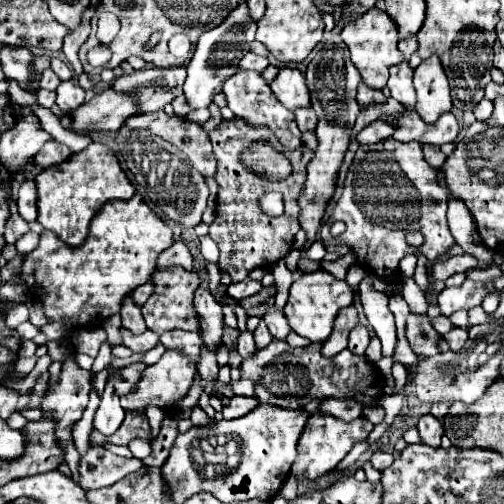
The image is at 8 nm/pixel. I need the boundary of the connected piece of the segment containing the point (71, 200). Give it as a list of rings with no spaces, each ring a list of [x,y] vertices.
[[[90,143],[84,151],[74,153],[52,169],[42,169],[34,179],[38,187],[38,223],[72,247],[84,243],[90,221],[104,203],[114,199],[128,201],[134,195],[134,187],[120,169],[116,155],[102,143]]]

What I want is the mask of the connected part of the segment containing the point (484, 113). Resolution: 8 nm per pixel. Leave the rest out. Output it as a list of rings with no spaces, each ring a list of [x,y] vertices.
[[[482,99],[478,103],[478,107],[474,109],[474,115],[476,115],[478,121],[488,121],[490,115],[492,115],[492,109],[494,109],[494,103],[490,99]]]

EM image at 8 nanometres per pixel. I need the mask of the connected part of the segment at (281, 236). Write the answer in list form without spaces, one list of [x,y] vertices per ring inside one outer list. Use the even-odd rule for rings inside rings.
[[[224,121],[210,133],[210,141],[214,145],[214,155],[218,159],[216,183],[218,183],[218,199],[216,199],[216,221],[210,225],[210,237],[216,241],[220,249],[220,269],[224,269],[232,281],[244,281],[248,273],[256,267],[270,267],[274,261],[280,261],[294,243],[294,235],[300,231],[298,225],[298,195],[302,183],[306,179],[306,165],[312,159],[312,149],[300,145],[294,151],[286,151],[286,157],[292,161],[292,175],[282,183],[268,183],[252,173],[248,173],[240,161],[240,123]],[[238,125],[238,127],[236,127]],[[266,191],[280,191],[284,195],[286,211],[282,217],[268,217],[260,211],[258,199]]]

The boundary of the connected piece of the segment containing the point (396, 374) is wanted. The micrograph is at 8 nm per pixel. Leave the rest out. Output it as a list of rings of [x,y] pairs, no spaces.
[[[395,363],[392,368],[392,377],[394,379],[394,386],[392,388],[392,395],[400,394],[408,380],[407,368],[401,363]]]

